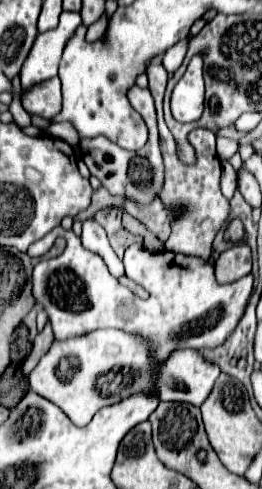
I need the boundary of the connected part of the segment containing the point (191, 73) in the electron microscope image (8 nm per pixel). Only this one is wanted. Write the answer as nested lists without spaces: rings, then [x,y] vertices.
[[[195,55],[173,89],[173,117],[181,123],[191,123],[203,113],[203,59]]]

